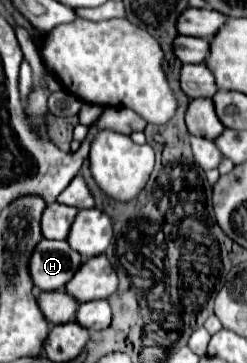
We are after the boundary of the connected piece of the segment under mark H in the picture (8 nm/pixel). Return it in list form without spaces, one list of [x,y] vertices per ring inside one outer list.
[[[40,241],[32,261],[30,275],[38,291],[58,291],[74,277],[84,259],[78,251],[70,249],[68,241]]]

